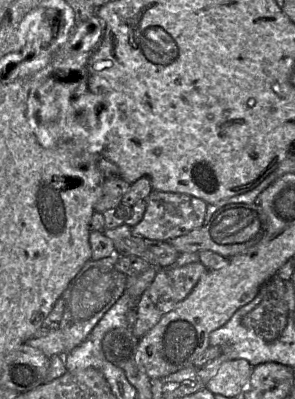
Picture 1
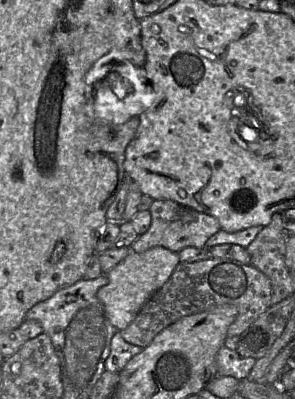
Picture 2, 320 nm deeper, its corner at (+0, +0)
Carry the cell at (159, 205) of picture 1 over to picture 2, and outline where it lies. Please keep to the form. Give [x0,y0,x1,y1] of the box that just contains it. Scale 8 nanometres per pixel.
[131,200,221,253]

